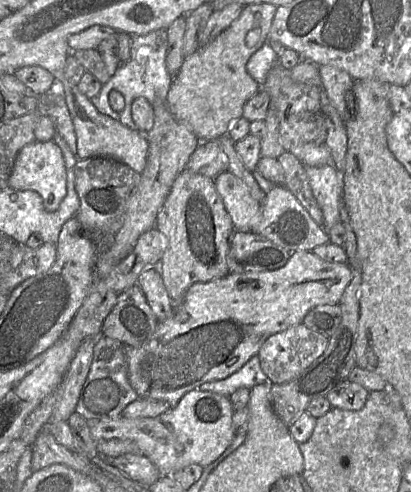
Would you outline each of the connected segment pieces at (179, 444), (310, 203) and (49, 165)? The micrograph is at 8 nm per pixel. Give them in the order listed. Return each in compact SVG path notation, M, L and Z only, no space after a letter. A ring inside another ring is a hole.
M194 389L186 393L175 406L155 417L87 420L91 436L99 440L124 439L133 441L140 454L149 458L160 476L191 464L206 467L214 462L233 442L232 415L229 397Z
M283 151L277 159L284 172L284 186L296 197L310 217L321 226L323 214L313 196L305 165L287 151Z
M34 140L26 144L16 156L8 185L16 190L35 191L40 195L46 210L56 210L66 194L66 170L59 146L53 140Z

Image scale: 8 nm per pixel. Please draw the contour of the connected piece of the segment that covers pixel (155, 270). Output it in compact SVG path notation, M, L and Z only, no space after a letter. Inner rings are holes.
M152 265L145 268L140 273L137 283L158 322L169 318L173 313L174 306L163 283L159 266Z

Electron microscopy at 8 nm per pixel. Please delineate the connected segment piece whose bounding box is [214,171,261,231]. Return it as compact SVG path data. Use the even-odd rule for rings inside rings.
M229 171L219 173L214 178L214 184L235 230L252 231L261 203L251 195L248 187Z

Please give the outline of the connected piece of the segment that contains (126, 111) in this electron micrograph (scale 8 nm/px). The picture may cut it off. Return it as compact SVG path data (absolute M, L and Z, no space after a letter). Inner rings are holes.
M166 29L157 30L146 35L131 36L131 57L129 61L122 63L110 79L102 85L99 93L90 99L97 110L119 120L124 126L137 130L131 116L131 103L134 99L144 97L152 107L166 104L173 79L165 62L167 45ZM112 90L117 90L123 95L124 108L120 112L115 112L109 104L108 96Z

